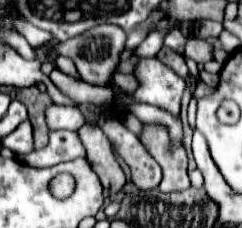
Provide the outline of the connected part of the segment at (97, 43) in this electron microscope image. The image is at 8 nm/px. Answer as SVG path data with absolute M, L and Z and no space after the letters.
M97 25L79 37L73 37L63 43L55 43L53 51L55 51L55 55L69 55L83 81L87 81L91 85L107 85L109 77L117 65L119 53L123 51L123 45L125 45L123 29L119 29L117 25Z

